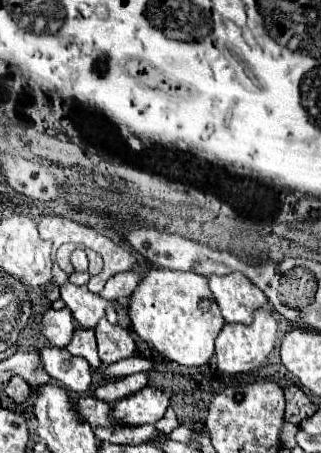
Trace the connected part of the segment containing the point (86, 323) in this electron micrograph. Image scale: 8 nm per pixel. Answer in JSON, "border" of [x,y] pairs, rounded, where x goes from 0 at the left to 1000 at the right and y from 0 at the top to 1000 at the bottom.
{"border":[[[218,620],[187,629],[187,656],[206,669],[206,678],[224,687],[231,704],[249,713],[249,722],[287,726],[299,722],[305,704],[336,700],[343,713],[361,713],[361,687],[355,673],[330,660],[318,660],[299,647],[280,647],[268,629],[243,634]]]}

